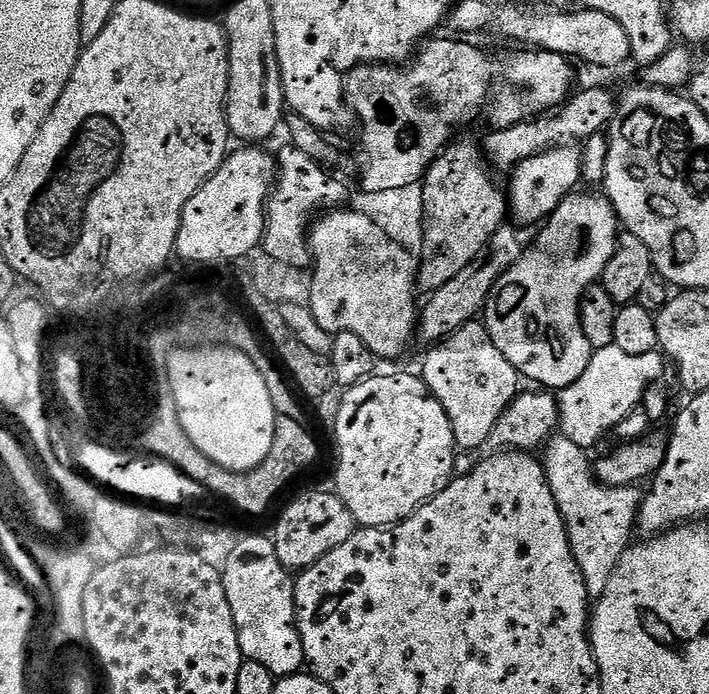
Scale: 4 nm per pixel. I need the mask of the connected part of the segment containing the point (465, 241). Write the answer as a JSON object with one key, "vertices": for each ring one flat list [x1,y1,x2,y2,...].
{"vertices":[[460,138,433,161,424,175,424,237,418,249,418,284,428,294,466,270,495,232,506,224,510,209,505,189,492,184,483,164,486,160,481,145,479,148]]}

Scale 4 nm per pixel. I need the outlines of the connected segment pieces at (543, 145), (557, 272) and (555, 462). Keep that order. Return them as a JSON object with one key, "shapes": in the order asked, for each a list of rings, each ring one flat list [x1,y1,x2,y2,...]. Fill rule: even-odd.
{"shapes":[[[584,88,568,97,563,107,537,119,535,122,520,123,504,131,493,131,486,144,486,156,500,168,511,170,523,160,547,152,550,148,576,146,594,134,604,132,612,122,614,96,604,88],[537,123,537,124,536,124],[492,159,492,160,491,160]],[[577,190,572,195,567,196,558,206,558,210,554,210,554,214,548,217,543,227,539,229,539,232,541,231,540,237,534,240,534,245,525,253,523,259,502,276,498,291,491,297,482,312,482,323,487,328,494,346,498,346,498,350,502,350,502,354,506,354,506,362,510,362,510,366,514,366,525,381,533,380,536,383,533,385,539,386,544,390,559,390,570,387,574,382,578,382,578,378,582,378,586,366,590,366,590,358,594,349,590,346,590,342,580,325,580,306,584,293,588,291,591,284,597,283,603,277,610,258,616,253,616,241,618,239,617,214,612,209,612,203,609,202,607,195,599,195,587,196,583,190]],[[563,434,557,435,547,445,544,454,542,463,547,482,558,503,564,525,567,526,571,552,579,566,589,597,598,598,609,585,617,562,624,556,626,548,631,547,634,538,632,532,635,533,636,530,643,493,635,485,608,488,601,484,585,449,574,446,574,442,570,442]]]}

